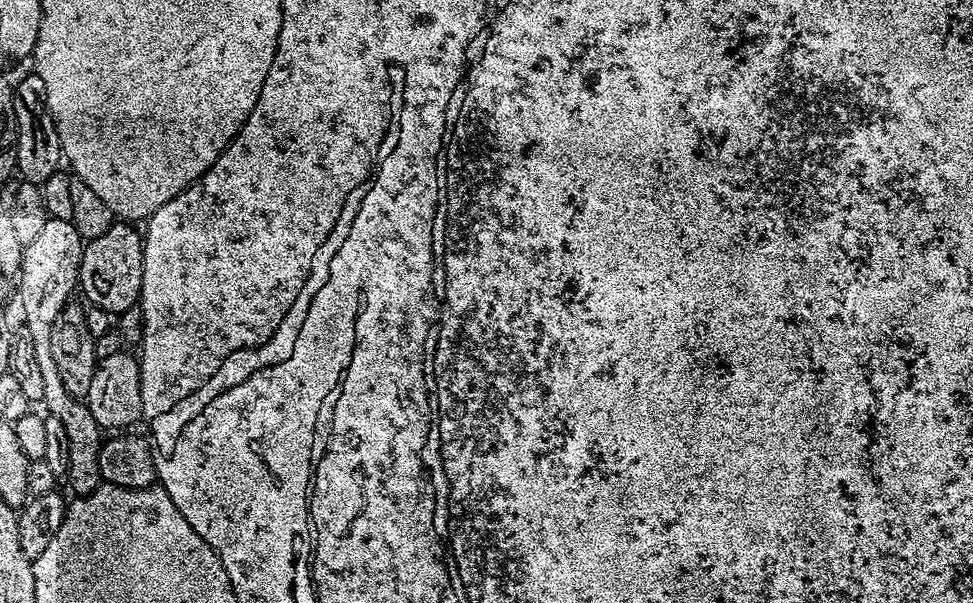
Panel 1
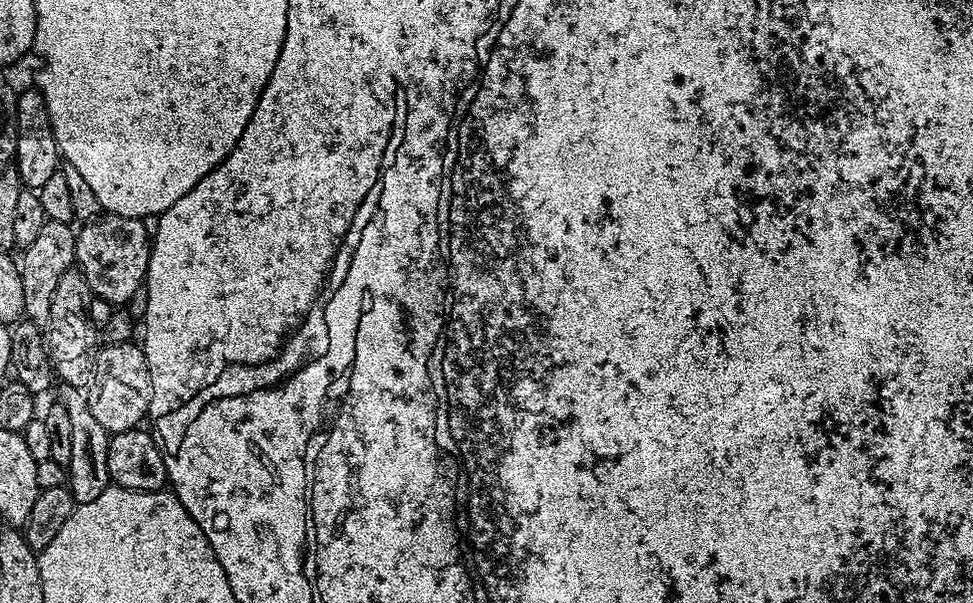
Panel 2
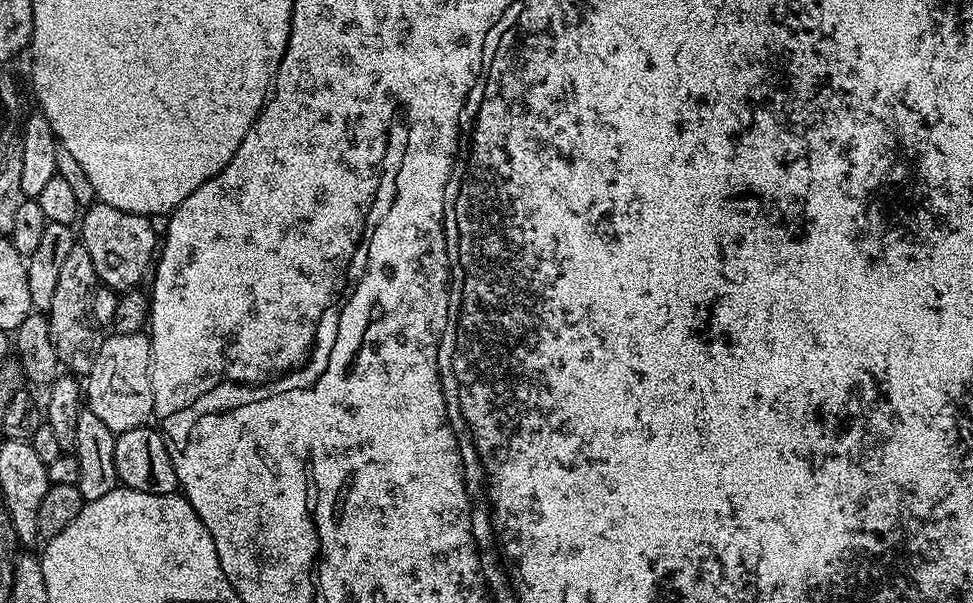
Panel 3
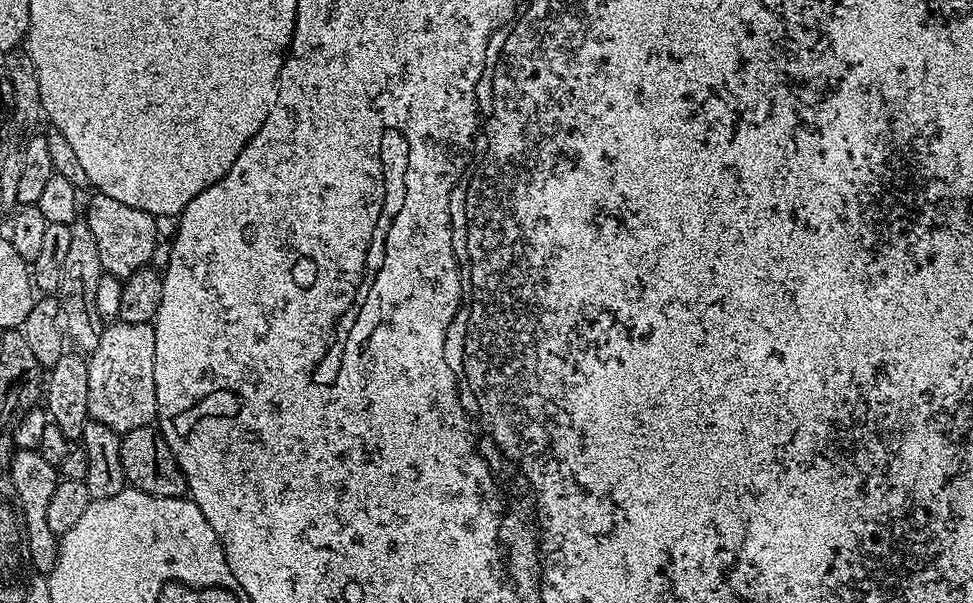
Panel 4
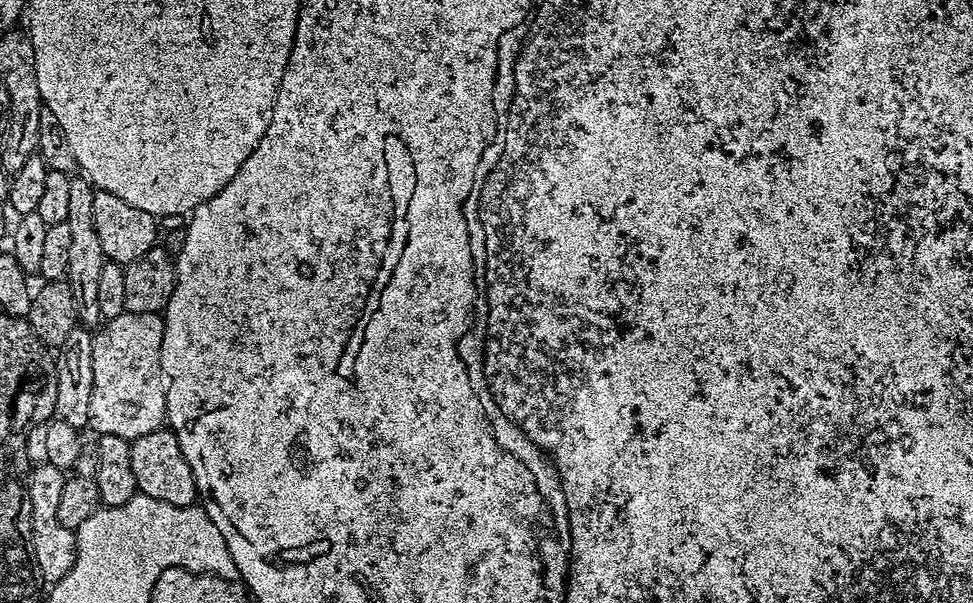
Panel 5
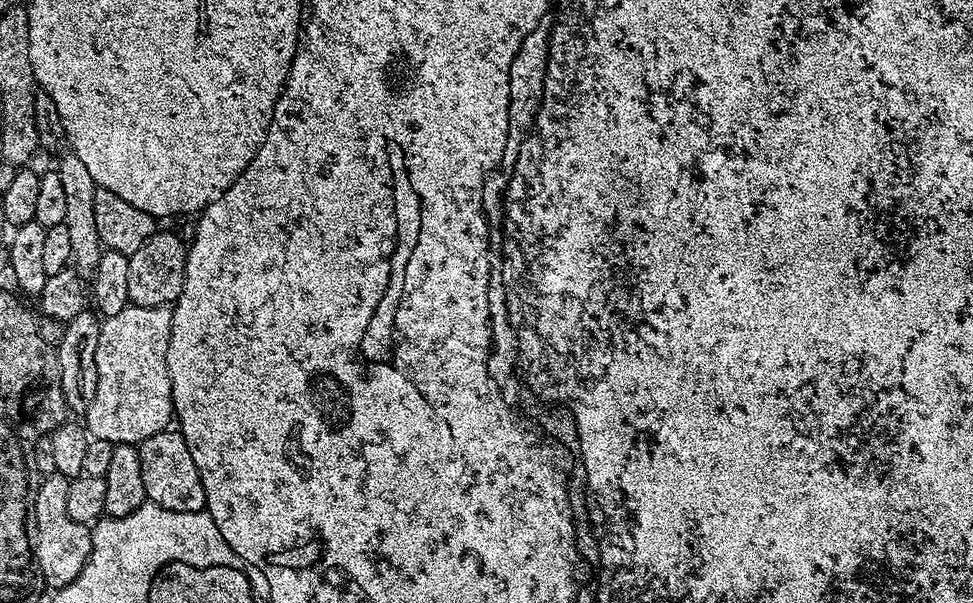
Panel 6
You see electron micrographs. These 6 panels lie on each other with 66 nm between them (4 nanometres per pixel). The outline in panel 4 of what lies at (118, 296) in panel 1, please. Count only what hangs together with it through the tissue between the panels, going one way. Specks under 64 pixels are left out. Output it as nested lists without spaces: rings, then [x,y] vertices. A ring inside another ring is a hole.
[[[96,194],[93,197],[86,204],[86,219],[90,234],[94,234],[94,242],[98,246],[103,271],[109,276],[127,278],[139,268],[149,267],[156,252],[157,217],[151,216],[146,210],[134,210],[134,206],[126,206],[109,196]]]

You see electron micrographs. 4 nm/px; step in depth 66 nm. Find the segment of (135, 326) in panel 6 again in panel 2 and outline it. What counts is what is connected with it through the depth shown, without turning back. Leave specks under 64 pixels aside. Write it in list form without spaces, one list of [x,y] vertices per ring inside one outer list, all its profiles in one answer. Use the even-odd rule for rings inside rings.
[[[139,343],[103,345],[96,358],[96,373],[87,389],[88,405],[109,434],[128,432],[137,427],[148,414],[152,401],[152,383],[143,347]]]

